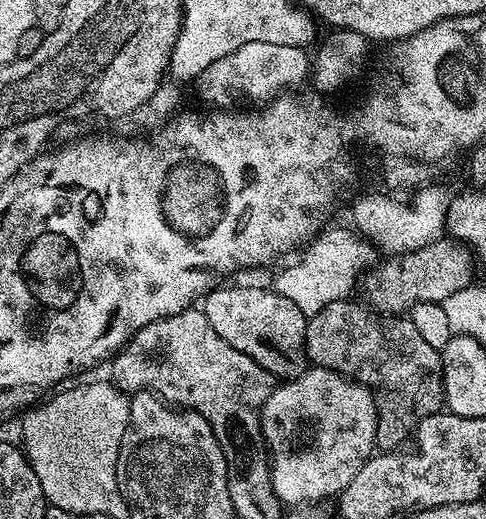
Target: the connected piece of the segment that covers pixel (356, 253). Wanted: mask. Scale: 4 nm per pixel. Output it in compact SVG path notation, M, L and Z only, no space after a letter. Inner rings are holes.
M328 227L303 248L300 260L284 268L276 277L273 288L292 301L306 316L315 315L334 300L347 298L369 268L376 249L355 230Z

